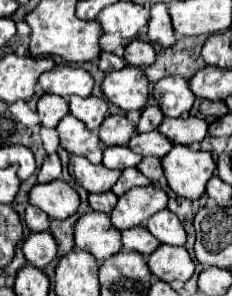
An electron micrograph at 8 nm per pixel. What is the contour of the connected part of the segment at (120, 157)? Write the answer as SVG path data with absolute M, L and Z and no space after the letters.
M117 146L117 148L105 148L103 150L101 164L107 168L125 170L129 166L137 166L141 158L143 158L141 154L133 154L133 150L129 150L127 146Z

